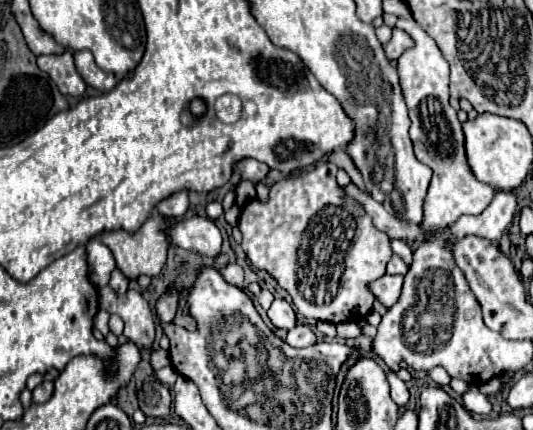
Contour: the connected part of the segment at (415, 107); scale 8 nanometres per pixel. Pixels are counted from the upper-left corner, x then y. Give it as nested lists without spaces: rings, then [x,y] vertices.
[[[400,18],[398,24],[406,30],[414,46],[408,48],[396,62],[400,76],[402,96],[410,112],[410,138],[414,142],[414,154],[420,162],[432,168],[434,176],[424,200],[424,230],[440,230],[454,224],[462,214],[480,214],[492,200],[494,188],[478,182],[470,168],[466,166],[464,154],[464,134],[456,110],[448,104],[448,62],[442,58],[436,42],[422,30],[422,26],[412,18]]]

